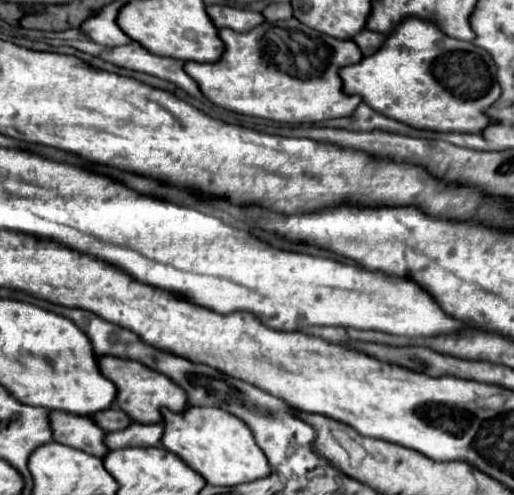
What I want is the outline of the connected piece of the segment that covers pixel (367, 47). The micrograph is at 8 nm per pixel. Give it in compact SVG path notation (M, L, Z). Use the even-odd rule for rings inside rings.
M363 29L361 33L357 33L357 35L355 35L355 39L353 39L353 41L361 47L361 53L363 53L363 55L373 55L373 51L377 51L377 49L383 45L385 35L377 33L377 31Z

